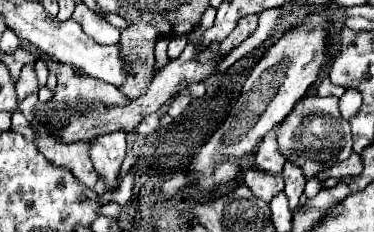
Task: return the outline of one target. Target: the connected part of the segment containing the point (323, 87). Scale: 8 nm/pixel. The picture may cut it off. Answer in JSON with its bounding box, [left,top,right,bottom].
[318,78,346,98]

